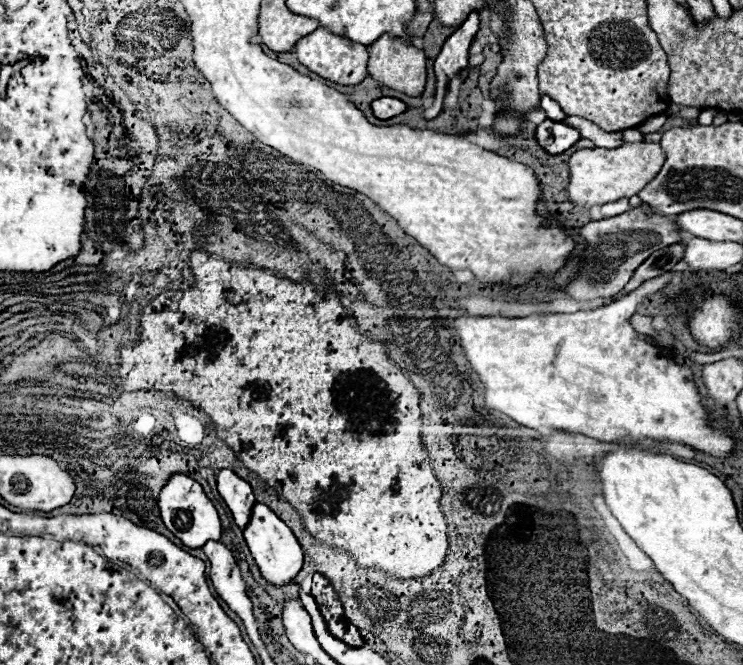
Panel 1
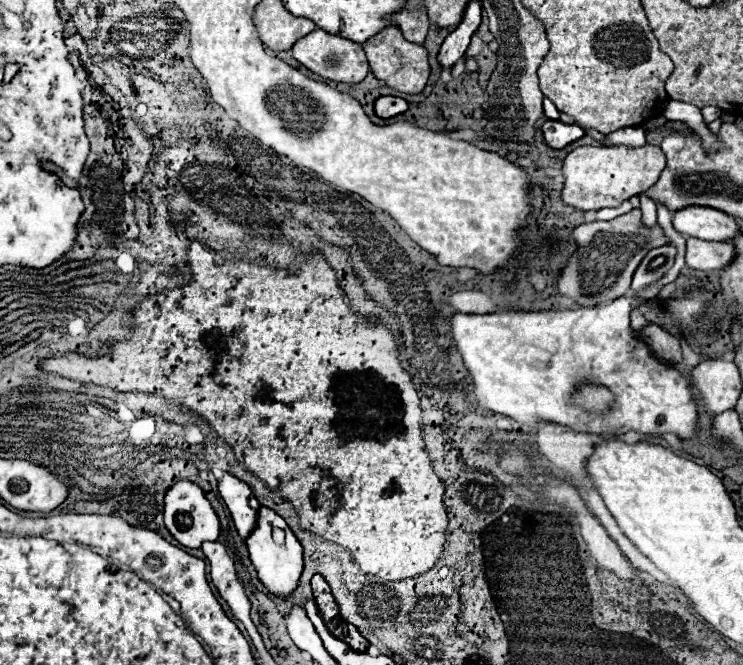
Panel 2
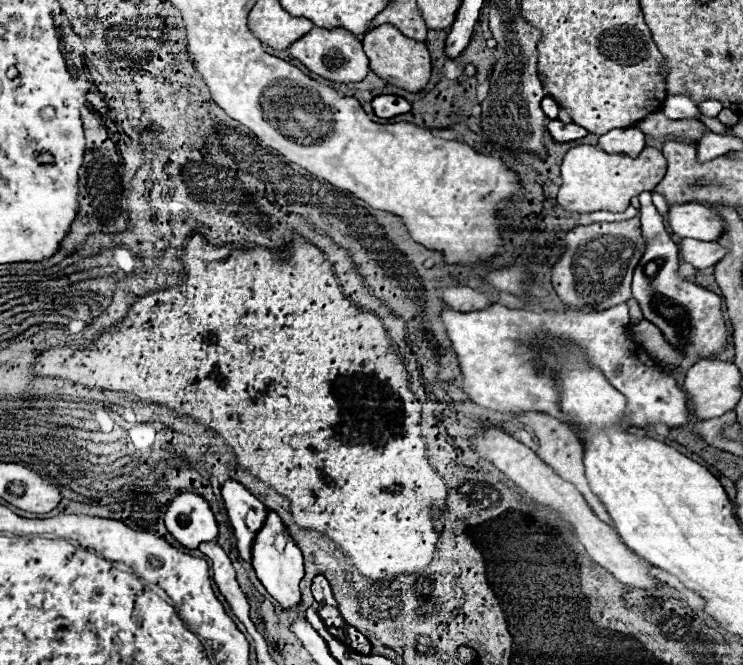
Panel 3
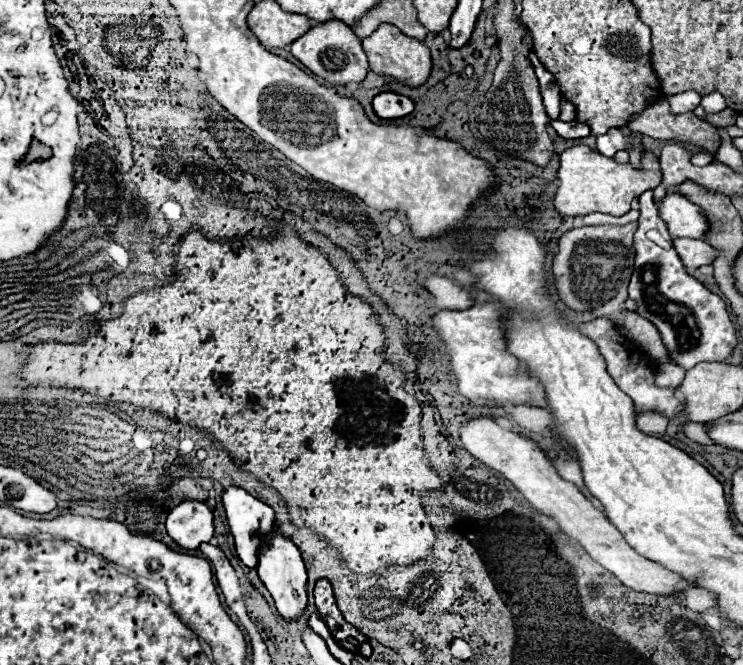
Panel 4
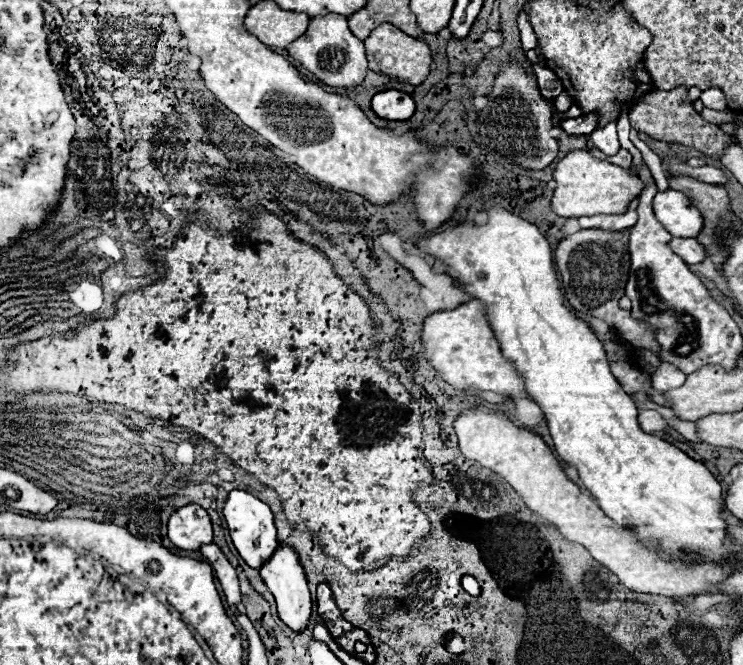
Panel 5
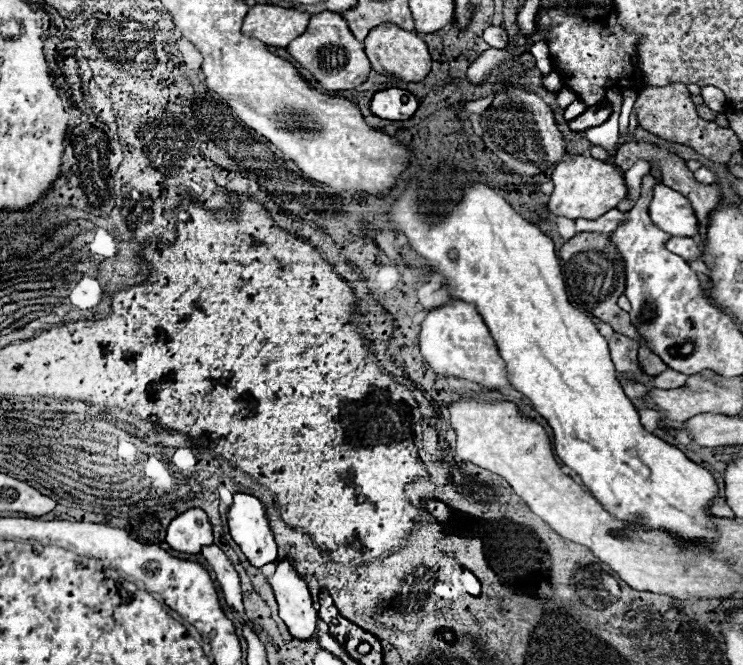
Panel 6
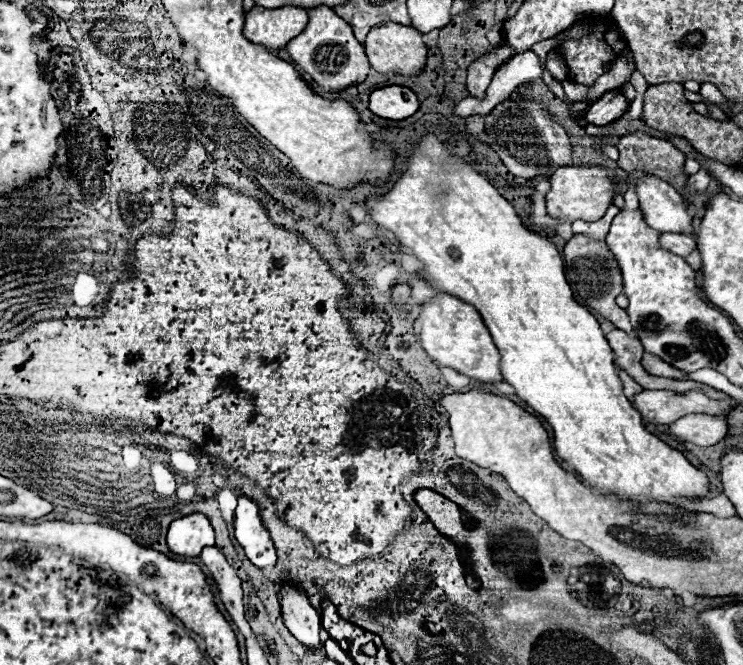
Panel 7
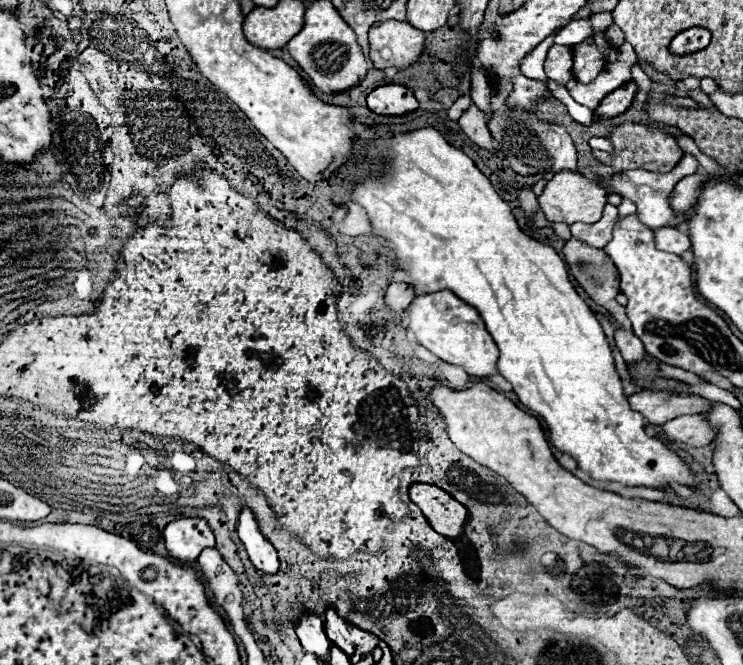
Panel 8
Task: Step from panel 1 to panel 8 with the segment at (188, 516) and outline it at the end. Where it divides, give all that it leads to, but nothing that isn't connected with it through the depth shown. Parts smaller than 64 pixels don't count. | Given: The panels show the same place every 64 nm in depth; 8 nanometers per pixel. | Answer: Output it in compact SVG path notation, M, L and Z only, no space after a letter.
M180 518L164 528L164 542L170 556L192 562L204 548L214 546L214 534L204 518Z

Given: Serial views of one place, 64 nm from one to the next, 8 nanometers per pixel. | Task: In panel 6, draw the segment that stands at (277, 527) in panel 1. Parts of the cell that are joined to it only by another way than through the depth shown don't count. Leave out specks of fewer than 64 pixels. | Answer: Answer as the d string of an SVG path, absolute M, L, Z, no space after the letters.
M282 558L276 562L276 572L268 576L268 584L276 594L280 618L288 626L290 634L300 640L312 638L316 632L318 614L312 608L306 582L292 566L292 558Z

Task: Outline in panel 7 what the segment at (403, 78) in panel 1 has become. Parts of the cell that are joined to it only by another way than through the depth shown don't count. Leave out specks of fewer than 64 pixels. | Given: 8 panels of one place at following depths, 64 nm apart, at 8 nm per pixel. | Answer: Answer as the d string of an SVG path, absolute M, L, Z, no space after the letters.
M388 22L384 26L376 26L368 32L366 40L366 56L370 58L370 64L376 72L394 72L394 74L402 74L402 76L420 76L426 68L426 58L428 58L428 48L422 42L422 34L414 28L396 24L396 22Z

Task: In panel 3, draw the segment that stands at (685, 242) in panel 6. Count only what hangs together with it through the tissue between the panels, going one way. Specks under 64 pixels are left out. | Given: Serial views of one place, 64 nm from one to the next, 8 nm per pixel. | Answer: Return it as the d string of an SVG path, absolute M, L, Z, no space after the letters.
M694 238L682 240L682 258L684 262L692 264L696 270L714 268L726 256L724 246L716 242L700 242Z

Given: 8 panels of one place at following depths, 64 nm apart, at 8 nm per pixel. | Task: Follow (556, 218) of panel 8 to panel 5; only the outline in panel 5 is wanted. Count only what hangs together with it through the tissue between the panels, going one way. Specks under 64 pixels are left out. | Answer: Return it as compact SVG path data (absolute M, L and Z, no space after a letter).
M572 150L564 154L554 170L558 182L552 196L552 210L564 218L580 218L592 214L624 214L628 204L644 190L644 182L632 170L620 168L606 160L594 158L590 150Z

